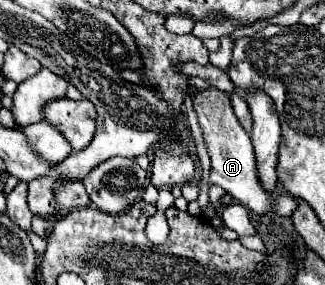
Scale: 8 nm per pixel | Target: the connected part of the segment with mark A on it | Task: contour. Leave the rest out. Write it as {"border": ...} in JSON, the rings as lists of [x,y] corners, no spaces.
{"border":[[[208,87],[192,95],[192,105],[198,115],[200,127],[204,131],[204,143],[208,147],[208,155],[212,161],[210,183],[220,185],[228,195],[232,195],[236,201],[240,201],[244,207],[252,209],[258,215],[270,213],[270,203],[276,199],[276,193],[266,193],[258,181],[252,141],[250,135],[240,127],[232,111],[230,97],[216,87]]]}

